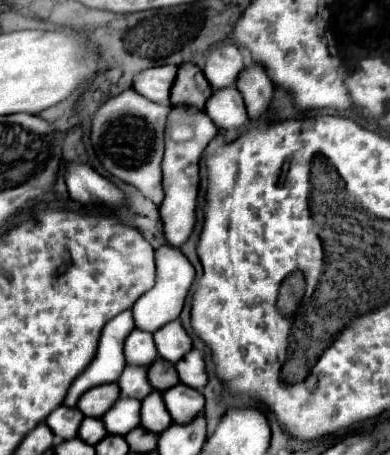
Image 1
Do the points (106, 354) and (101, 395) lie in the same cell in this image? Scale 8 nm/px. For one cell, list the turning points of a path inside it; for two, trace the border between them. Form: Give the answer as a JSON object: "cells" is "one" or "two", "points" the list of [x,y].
{"cells":"two","points":[[76,407],[77,402],[81,399],[81,396],[85,392],[88,392],[91,388],[94,388],[95,386],[102,386],[103,384],[117,383]]}

